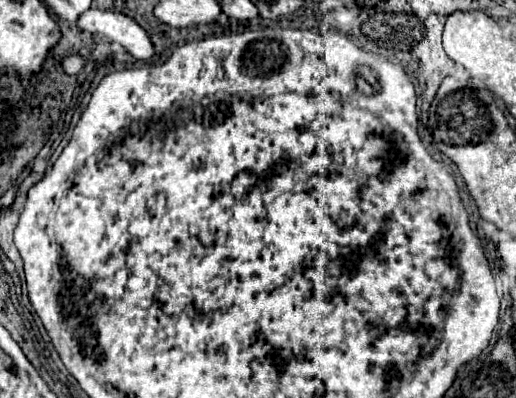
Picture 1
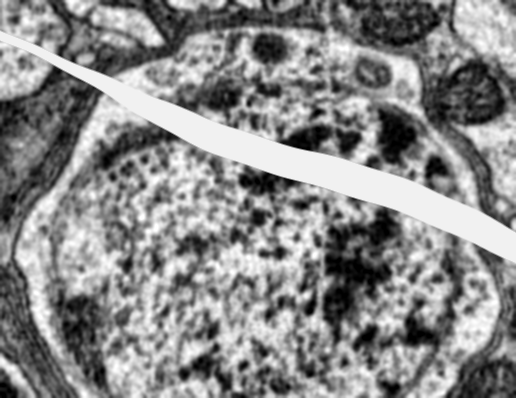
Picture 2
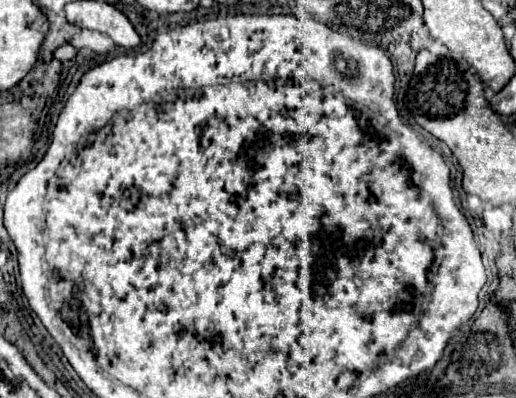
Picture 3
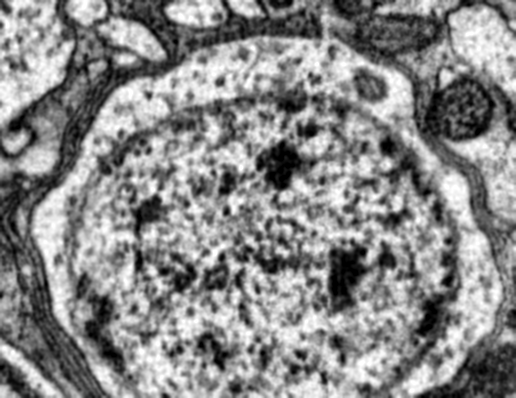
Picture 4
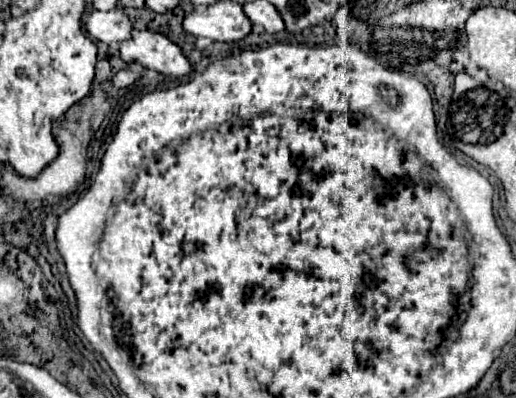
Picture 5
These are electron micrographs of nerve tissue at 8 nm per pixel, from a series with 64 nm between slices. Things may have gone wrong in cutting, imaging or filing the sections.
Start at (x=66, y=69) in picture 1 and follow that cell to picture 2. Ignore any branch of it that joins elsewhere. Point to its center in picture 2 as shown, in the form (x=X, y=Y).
(x=85, y=59)

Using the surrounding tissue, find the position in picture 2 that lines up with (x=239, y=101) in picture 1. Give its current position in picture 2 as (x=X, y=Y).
(x=247, y=87)

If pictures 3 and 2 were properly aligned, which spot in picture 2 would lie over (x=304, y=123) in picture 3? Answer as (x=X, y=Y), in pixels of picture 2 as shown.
(x=333, y=127)

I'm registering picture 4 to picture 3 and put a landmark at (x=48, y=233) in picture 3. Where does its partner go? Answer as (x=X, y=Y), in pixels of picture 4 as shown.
(x=69, y=246)

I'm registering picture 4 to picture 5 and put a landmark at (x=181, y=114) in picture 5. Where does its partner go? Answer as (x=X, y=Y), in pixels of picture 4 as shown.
(x=162, y=103)

